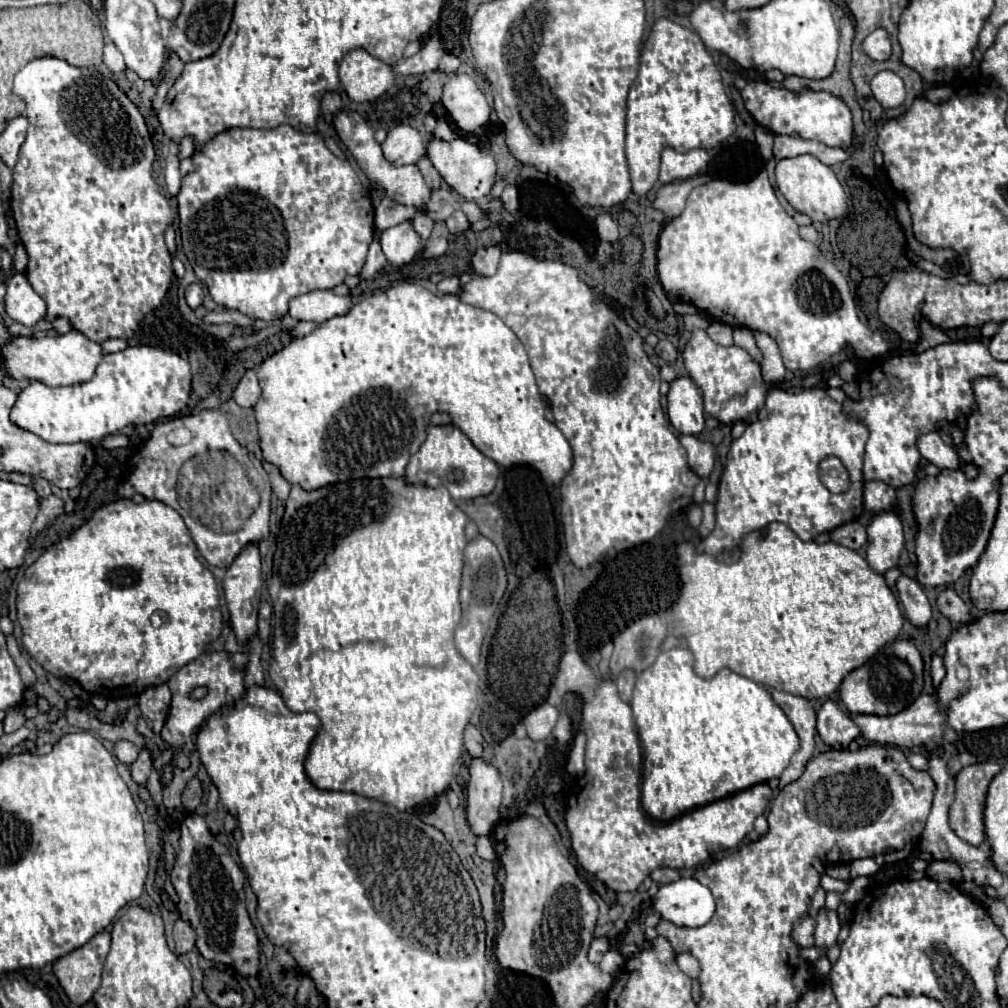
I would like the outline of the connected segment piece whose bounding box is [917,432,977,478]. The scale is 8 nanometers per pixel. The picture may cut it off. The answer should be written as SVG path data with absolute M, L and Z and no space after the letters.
M937 432L919 434L917 436L917 448L919 448L921 456L925 460L929 460L931 464L935 464L937 468L963 468L967 478L977 476L977 468L969 466L969 464L961 464L955 450L949 444L945 444Z

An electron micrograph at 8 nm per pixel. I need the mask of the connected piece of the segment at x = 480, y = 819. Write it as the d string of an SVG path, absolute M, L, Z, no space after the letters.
M477 758L471 760L469 766L469 786L467 786L467 822L475 836L489 836L491 830L501 822L501 798L503 798L503 782L497 774L497 768Z

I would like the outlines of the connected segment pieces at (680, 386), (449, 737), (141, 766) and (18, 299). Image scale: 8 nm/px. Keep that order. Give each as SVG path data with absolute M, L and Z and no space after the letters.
M679 376L671 382L667 394L667 416L681 434L697 436L703 430L703 398L689 376Z
M361 478L323 486L319 490L303 490L293 486L285 502L285 516L281 520L281 532L277 540L277 550L273 558L273 578L269 582L269 596L273 602L273 662L271 680L281 692L289 710L313 712L321 720L321 730L309 750L305 770L309 780L321 790L341 790L355 792L367 798L381 798L381 802L391 804L399 810L407 810L423 804L449 786L453 766L463 752L463 730L469 724L475 708L479 706L479 676L461 658L455 648L453 636L461 620L461 572L463 572L463 550L467 546L465 526L471 518L453 502L445 486L429 488L425 484L409 484L401 478Z
M141 750L141 754L139 754L139 758L137 758L137 762L133 764L133 770L131 770L131 776L133 776L133 780L137 782L137 784L145 784L147 782L147 776L151 774L151 770L153 770L153 762L151 762L151 754L147 752L147 750Z
M15 274L7 284L5 312L23 326L35 326L45 316L43 298L31 288L25 274Z

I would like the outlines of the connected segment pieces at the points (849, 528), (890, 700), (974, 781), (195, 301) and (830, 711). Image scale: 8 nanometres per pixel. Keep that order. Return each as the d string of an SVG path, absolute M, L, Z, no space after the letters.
M847 522L831 532L831 540L851 550L859 550L861 546L867 544L867 532L865 526L861 526L859 522Z
M895 640L879 650L867 664L853 670L839 688L839 698L851 714L889 716L905 710L923 690L923 660L909 640Z
M983 762L983 764L973 764L963 768L957 776L955 776L955 800L949 808L949 826L953 828L953 832L967 844L971 846L979 846L987 840L985 834L985 798L987 798L987 790L991 780L1001 772L1001 766L995 762Z
M199 282L189 284L187 290L185 290L185 300L187 300L189 308L193 308L193 310L195 310L197 306L201 306L201 302L203 302L203 286L201 286Z
M833 700L825 702L817 712L817 732L833 750L847 750L847 746L859 736L859 728L853 718Z

